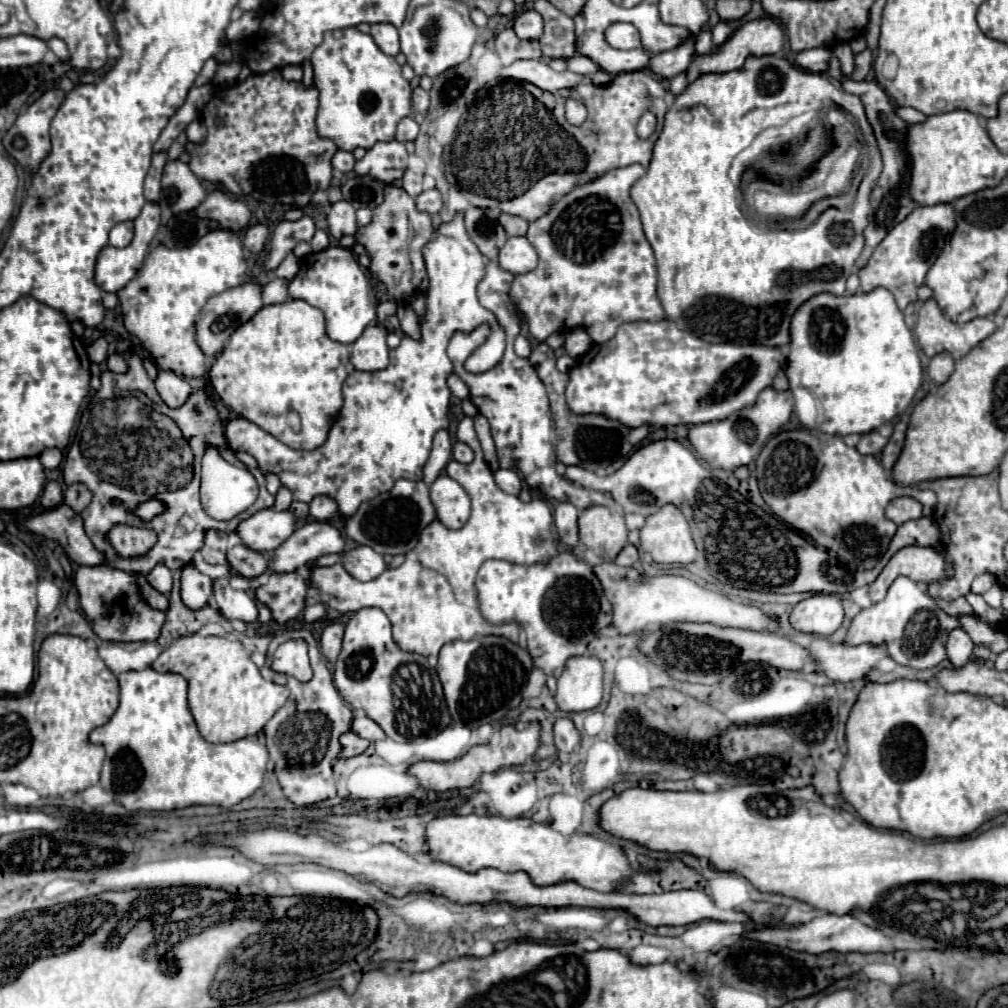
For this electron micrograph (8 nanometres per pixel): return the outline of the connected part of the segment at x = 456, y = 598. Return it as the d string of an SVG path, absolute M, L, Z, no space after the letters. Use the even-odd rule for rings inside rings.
M477 437L469 439L469 447L475 451L471 465L449 461L447 475L455 479L471 497L471 517L461 529L447 529L441 521L431 521L419 535L417 545L405 555L405 563L399 567L385 569L377 579L361 583L353 579L341 563L333 567L311 567L307 583L319 591L319 597L327 607L339 613L355 613L363 607L379 607L393 625L393 639L403 651L419 655L437 655L439 649L455 639L475 639L479 635L503 635L517 641L519 625L489 625L481 613L477 613L477 589L475 577L485 559L503 559L517 565L533 565L549 561L557 555L555 539L551 535L553 515L543 499L521 501L517 495L509 495L497 487L491 469L483 459ZM535 537L543 539L543 545L535 545ZM419 563L419 567L415 567ZM421 565L433 569L449 581L453 589L451 603L423 603L423 591L409 587L419 583Z

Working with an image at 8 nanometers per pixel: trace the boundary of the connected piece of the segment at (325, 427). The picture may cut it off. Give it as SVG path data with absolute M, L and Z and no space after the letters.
M289 299L281 305L263 307L251 321L241 325L229 339L227 347L217 355L209 379L223 403L235 413L253 421L285 445L311 451L325 443L331 423L343 405L341 389L347 379L347 365L349 347L327 337L321 309L311 307L305 301Z

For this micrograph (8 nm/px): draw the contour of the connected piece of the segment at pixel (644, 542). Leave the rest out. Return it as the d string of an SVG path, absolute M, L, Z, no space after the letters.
M663 505L647 517L641 527L641 549L649 553L655 563L687 565L697 559L689 523L675 505Z

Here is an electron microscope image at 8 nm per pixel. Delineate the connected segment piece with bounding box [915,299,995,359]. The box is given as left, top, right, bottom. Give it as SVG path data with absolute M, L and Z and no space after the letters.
M929 299L929 301L923 301L921 307L919 307L919 319L917 319L917 325L915 325L915 335L917 335L917 341L921 345L921 349L925 351L927 357L933 357L937 353L951 353L953 359L961 359L969 353L969 349L973 349L977 343L981 343L985 337L989 337L991 333L995 331L995 323L987 317L977 317L977 319L971 319L967 323L953 323L949 321L943 311L939 309L937 301Z

